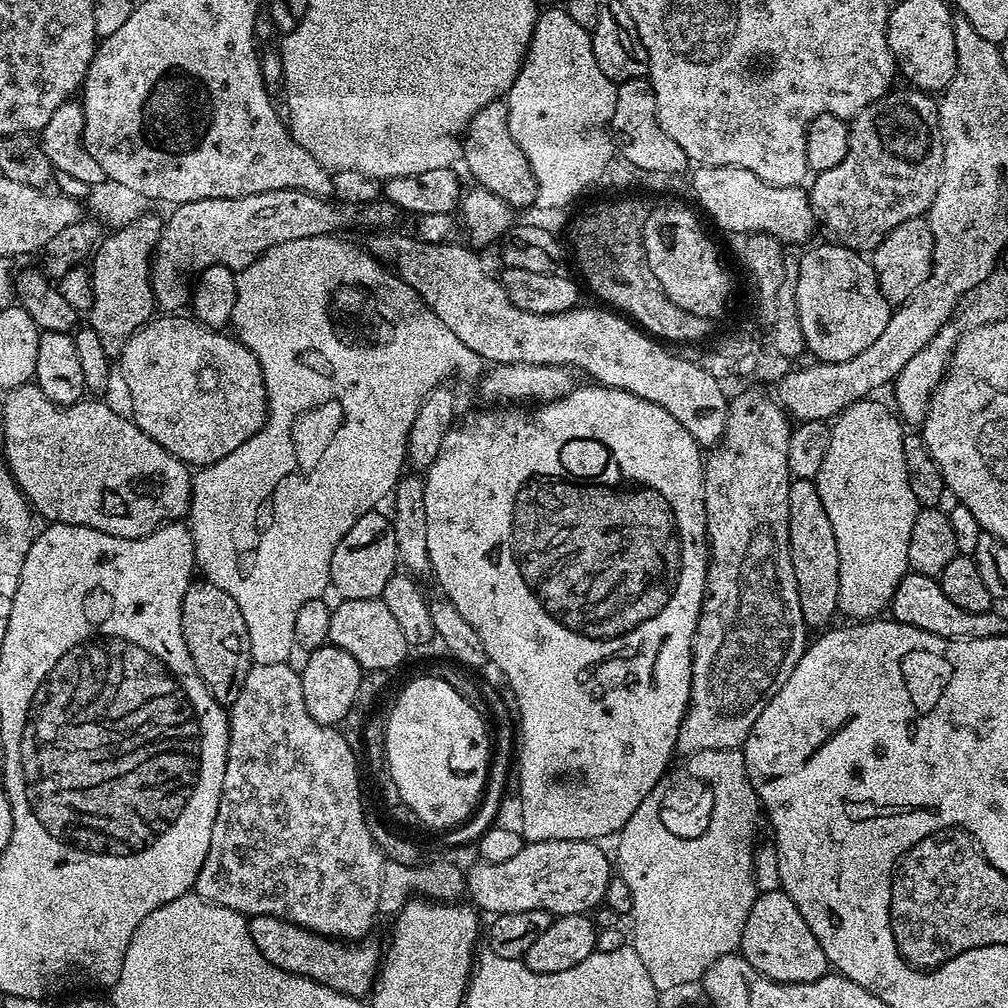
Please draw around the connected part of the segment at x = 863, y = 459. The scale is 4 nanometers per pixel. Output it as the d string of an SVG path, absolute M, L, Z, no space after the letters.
M869 398L854 402L835 417L830 446L815 479L840 555L839 611L860 622L879 617L891 605L900 579L908 575L910 530L918 511L906 474L906 432L897 413L888 408Z

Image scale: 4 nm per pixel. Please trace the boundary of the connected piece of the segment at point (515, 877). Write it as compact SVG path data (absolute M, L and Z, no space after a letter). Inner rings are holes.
M547 840L546 842L525 843L514 858L507 862L476 862L471 869L467 869L466 896L481 913L492 912L501 916L507 912L518 910L538 910L544 908L553 917L569 916L570 914L591 913L603 901L606 886L612 881L614 864L606 853L600 849L601 845L594 840Z

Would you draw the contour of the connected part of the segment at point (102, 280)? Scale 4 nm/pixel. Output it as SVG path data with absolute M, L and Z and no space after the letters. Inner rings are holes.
M145 214L124 227L109 231L92 254L90 271L94 298L86 313L87 323L98 334L109 354L119 353L125 342L157 311L152 296L152 258L160 241L161 217Z

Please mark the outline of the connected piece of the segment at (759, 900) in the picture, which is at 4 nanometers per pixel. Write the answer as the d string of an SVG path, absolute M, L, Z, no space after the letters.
M782 890L757 895L754 906L750 906L746 926L742 926L738 952L754 966L754 970L783 984L814 982L830 972L826 954L822 954L822 946L818 946L818 938L814 938L810 926L806 926L806 918L798 914L798 906L794 906Z

